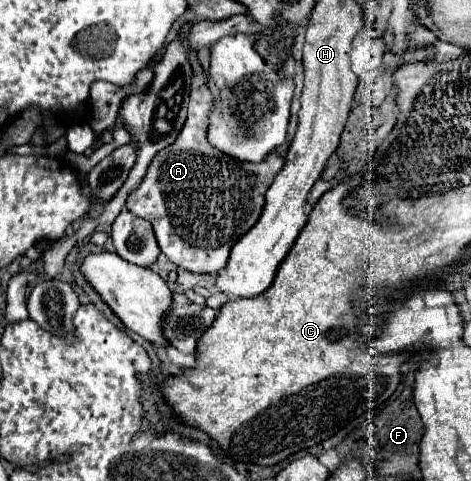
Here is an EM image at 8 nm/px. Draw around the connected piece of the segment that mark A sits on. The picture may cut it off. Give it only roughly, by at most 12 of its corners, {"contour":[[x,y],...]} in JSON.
{"contour":[[195,55],[189,117],[125,207],[161,251],[217,275],[285,161],[207,143]]}

